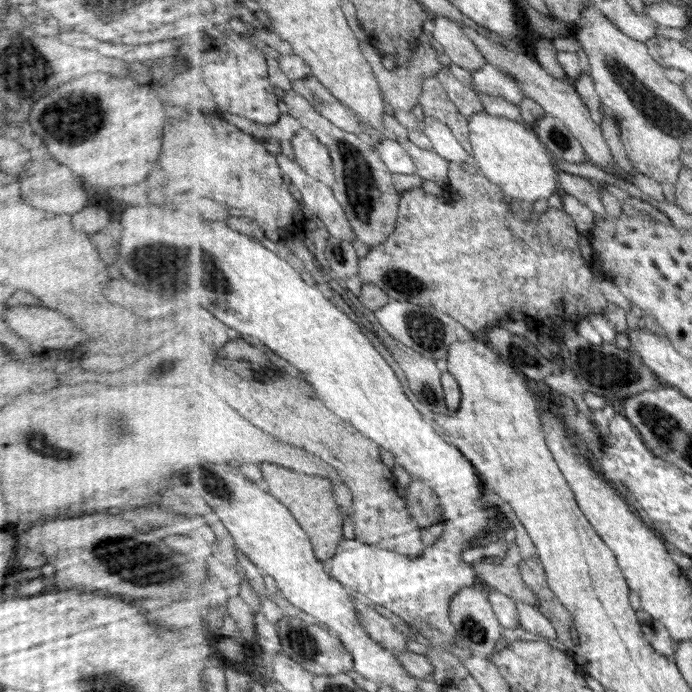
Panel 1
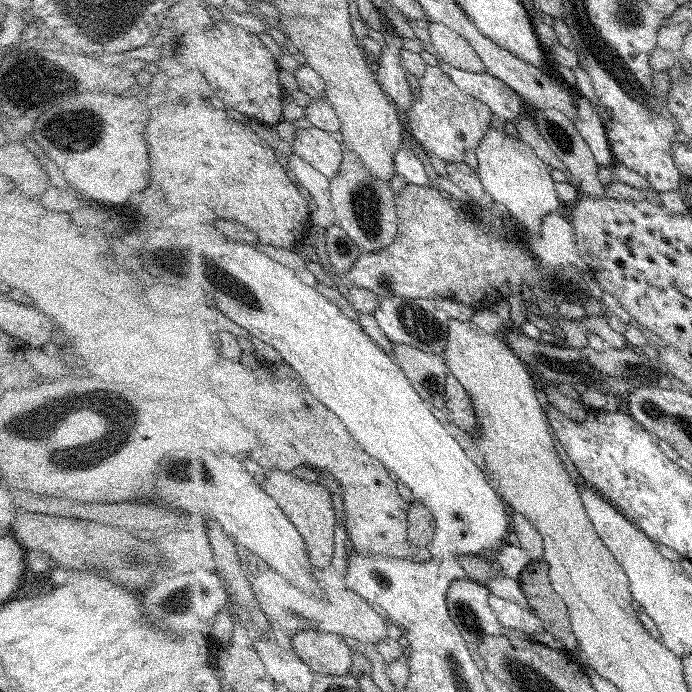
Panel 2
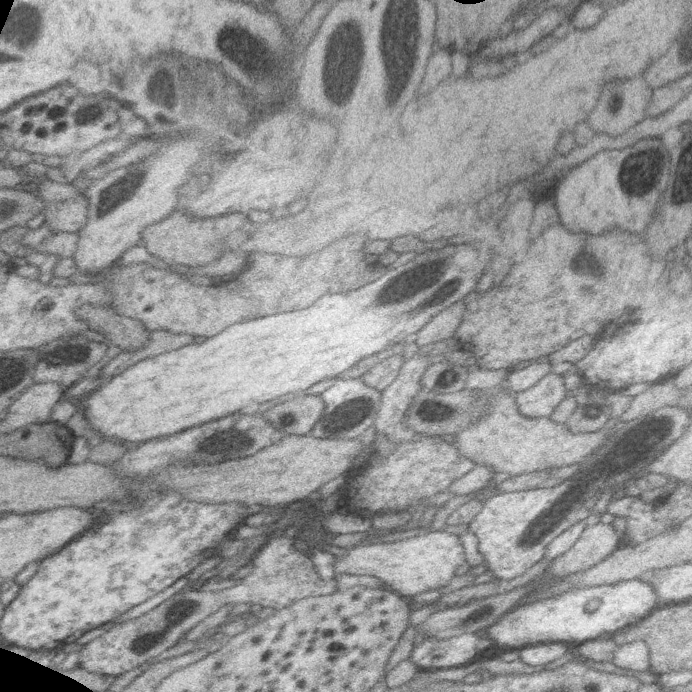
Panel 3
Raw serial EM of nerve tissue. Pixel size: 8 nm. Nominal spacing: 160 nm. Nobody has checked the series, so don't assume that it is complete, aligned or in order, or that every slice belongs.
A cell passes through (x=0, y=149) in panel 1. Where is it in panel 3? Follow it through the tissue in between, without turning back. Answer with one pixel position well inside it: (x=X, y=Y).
(x=616, y=110)

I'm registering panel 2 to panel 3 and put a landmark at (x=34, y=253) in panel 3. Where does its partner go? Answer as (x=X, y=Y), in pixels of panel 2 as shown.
(x=375, y=670)

